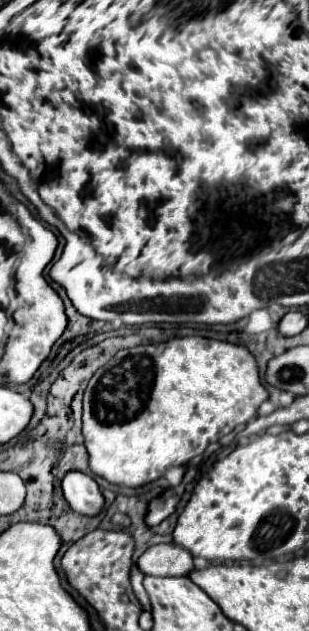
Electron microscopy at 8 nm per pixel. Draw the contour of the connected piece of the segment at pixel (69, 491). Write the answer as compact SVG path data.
M68 471L64 475L62 493L68 505L80 515L98 515L104 507L104 497L96 481L82 471Z

